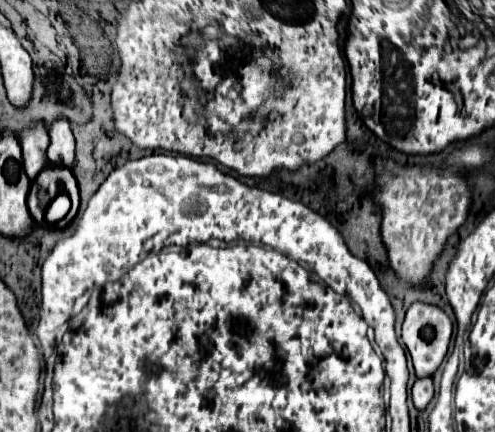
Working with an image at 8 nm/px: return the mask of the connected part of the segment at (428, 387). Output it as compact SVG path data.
M431 378L417 380L417 382L413 384L411 396L413 396L415 408L417 408L417 410L425 410L425 408L429 406L429 402L433 400L433 382L431 382Z

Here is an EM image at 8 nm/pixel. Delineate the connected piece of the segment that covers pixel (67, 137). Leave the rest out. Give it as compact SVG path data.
M59 120L49 128L49 136L51 136L51 144L47 150L49 162L55 166L67 166L71 168L75 162L75 138L71 134L69 122L67 120Z

